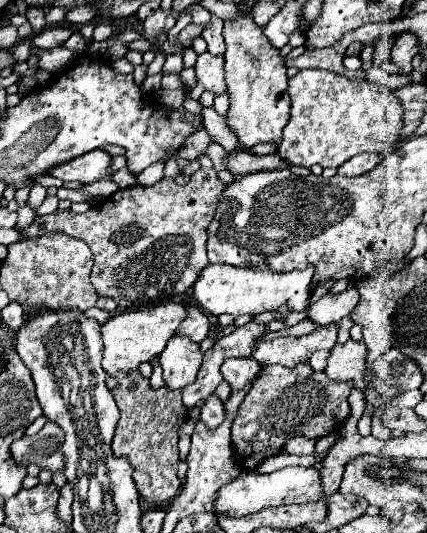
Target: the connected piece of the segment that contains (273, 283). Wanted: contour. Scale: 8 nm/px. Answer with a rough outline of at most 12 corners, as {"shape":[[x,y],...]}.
{"shape":[[207,264],[191,286],[209,314],[303,310],[313,266],[289,274]]}

